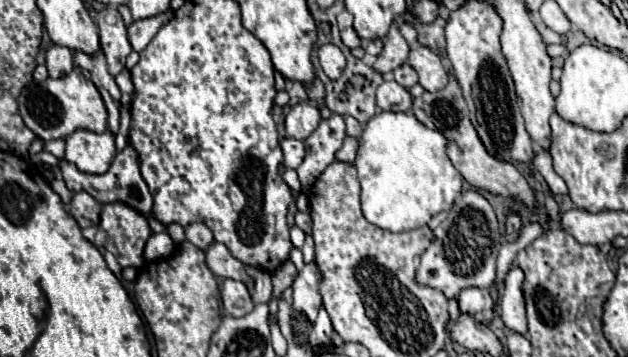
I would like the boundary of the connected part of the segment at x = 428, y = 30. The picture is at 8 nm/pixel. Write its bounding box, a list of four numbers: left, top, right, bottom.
[414,20,446,52]

